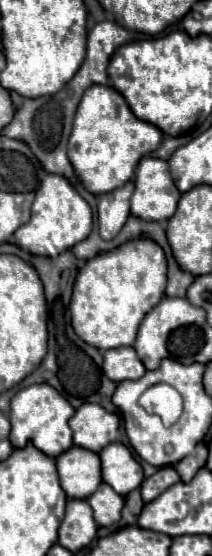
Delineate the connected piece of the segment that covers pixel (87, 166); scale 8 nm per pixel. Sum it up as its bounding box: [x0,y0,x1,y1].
[69,85,163,195]

